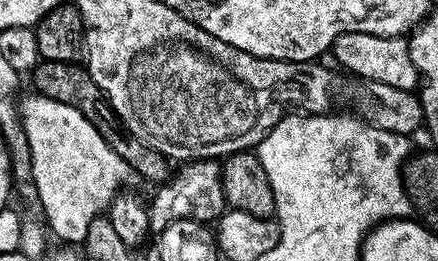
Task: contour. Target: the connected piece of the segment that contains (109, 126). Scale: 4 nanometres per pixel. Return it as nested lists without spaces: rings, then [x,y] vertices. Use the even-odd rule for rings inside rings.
[[[39,60],[38,66],[32,71],[33,77],[33,92],[48,99],[56,99],[56,103],[76,107],[76,111],[80,111],[80,115],[84,115],[84,119],[88,119],[88,123],[92,123],[92,127],[96,127],[96,131],[100,131],[100,135],[104,135],[104,143],[108,143],[108,147],[112,147],[112,151],[116,151],[116,155],[120,155],[120,159],[124,159],[124,163],[128,163],[131,174],[135,178],[143,177],[144,180],[156,181],[155,183],[170,180],[172,176],[171,162],[162,153],[157,153],[152,147],[140,143],[140,139],[136,139],[136,135],[126,132],[121,121],[118,120],[118,116],[114,114],[113,107],[106,102],[100,87],[92,79],[89,69],[78,63],[52,63]]]

